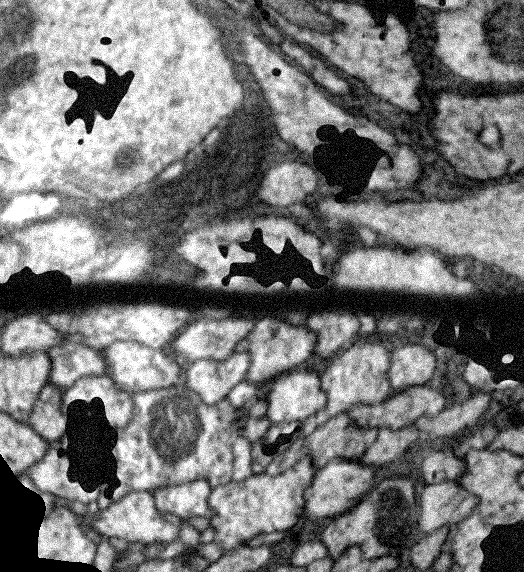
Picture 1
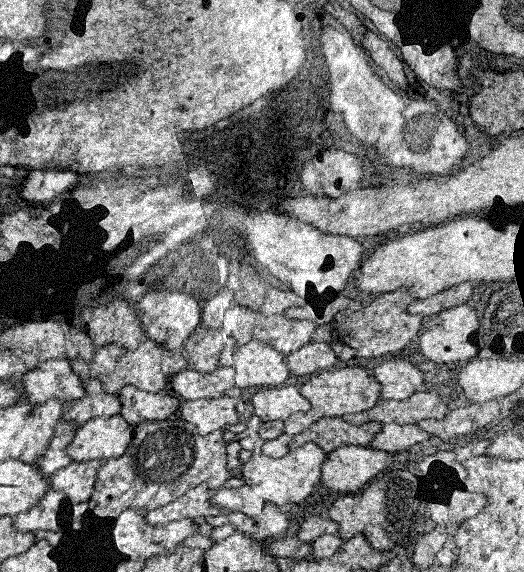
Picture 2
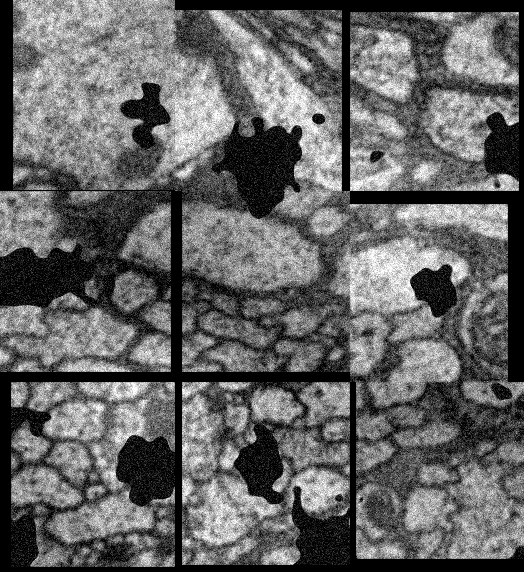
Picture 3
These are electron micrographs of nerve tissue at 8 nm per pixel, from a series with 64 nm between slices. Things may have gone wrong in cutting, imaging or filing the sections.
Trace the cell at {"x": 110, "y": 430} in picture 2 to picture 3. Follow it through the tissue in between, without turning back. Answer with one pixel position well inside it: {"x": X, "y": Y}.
{"x": 82, "y": 420}

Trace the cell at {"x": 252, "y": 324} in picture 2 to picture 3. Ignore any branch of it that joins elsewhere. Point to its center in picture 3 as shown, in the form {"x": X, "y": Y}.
{"x": 215, "y": 323}

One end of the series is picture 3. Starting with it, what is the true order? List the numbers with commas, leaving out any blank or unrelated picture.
3, 1, 2

